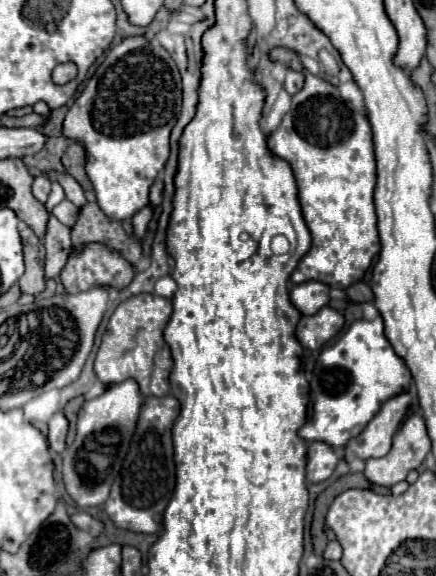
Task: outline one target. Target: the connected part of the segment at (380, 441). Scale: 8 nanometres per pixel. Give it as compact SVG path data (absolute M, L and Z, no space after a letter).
M403 392L389 402L383 404L379 414L367 424L367 428L361 432L361 436L349 440L345 444L345 462L353 462L355 458L369 460L385 456L391 450L391 438L407 412L407 406L411 404L409 392Z

